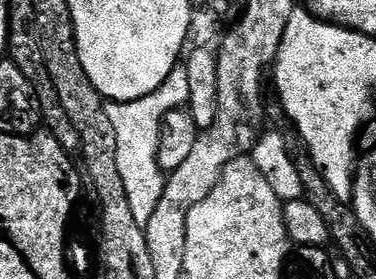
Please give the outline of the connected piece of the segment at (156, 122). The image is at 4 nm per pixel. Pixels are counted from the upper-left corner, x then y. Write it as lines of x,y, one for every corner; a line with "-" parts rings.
179,62
164,78
164,82
152,94
139,100
129,100
126,104
110,102
106,104
108,122
116,130
116,166
120,166
120,179
124,181
124,190
128,194
128,206
136,222
149,225
156,206
162,200
167,177
158,161
158,147
162,133
162,119
177,108
185,108
190,103
188,94
188,70
185,63

